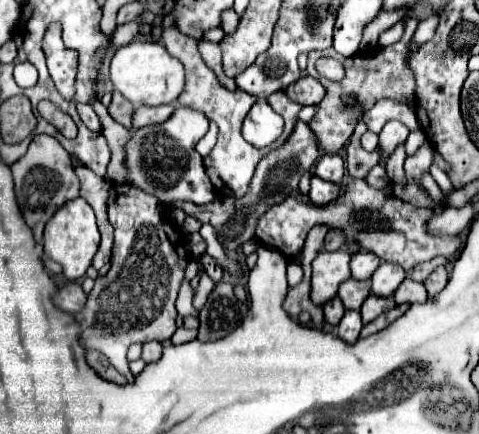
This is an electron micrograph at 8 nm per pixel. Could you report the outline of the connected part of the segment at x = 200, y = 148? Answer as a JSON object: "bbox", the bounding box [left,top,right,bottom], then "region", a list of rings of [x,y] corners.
{"bbox":[195,121,218,157],"region":[[[210,121],[209,130],[207,134],[197,143],[195,149],[202,157],[207,156],[209,152],[212,150],[213,146],[215,146],[218,135],[218,127],[213,122]]]}

